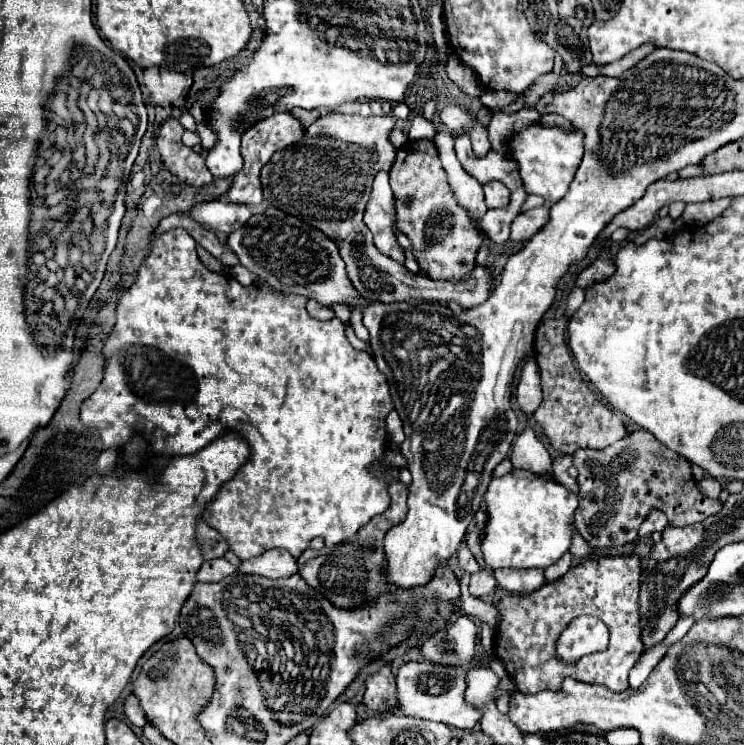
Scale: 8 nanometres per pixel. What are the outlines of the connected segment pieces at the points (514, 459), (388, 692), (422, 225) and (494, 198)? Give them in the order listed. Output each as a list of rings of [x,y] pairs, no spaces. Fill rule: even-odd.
[[[524,428],[524,432],[516,438],[510,452],[510,462],[514,468],[524,468],[540,476],[552,474],[552,458],[532,428]]]
[[[382,664],[372,676],[366,678],[366,694],[364,704],[372,710],[386,710],[390,712],[396,706],[396,682],[392,664]]]
[[[406,142],[392,164],[390,186],[396,196],[396,226],[412,242],[420,270],[432,280],[466,280],[476,266],[474,258],[482,240],[466,210],[460,210],[448,188],[434,142]]]
[[[498,180],[486,182],[482,188],[484,188],[484,196],[486,196],[486,206],[488,206],[488,208],[506,206],[506,202],[510,200],[508,188],[506,188],[502,182],[498,182]]]

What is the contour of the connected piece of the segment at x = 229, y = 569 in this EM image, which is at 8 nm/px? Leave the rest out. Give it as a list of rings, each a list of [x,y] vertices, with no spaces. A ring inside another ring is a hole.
[[[216,558],[216,560],[208,560],[200,566],[196,580],[198,582],[220,582],[224,576],[232,574],[236,568],[226,560],[226,558]]]

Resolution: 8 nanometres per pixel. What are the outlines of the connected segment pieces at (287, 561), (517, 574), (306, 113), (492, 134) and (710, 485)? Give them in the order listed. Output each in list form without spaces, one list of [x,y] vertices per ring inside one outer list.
[[[268,550],[252,560],[244,560],[238,566],[240,572],[244,574],[258,574],[258,576],[266,576],[266,578],[288,578],[292,574],[298,572],[298,564],[296,558],[292,558],[286,550]]]
[[[500,568],[494,572],[494,578],[498,584],[512,592],[534,592],[544,584],[544,572],[542,570],[512,570],[512,568]]]
[[[296,108],[294,110],[294,116],[302,122],[304,128],[308,128],[318,118],[318,110],[300,110],[300,108]]]
[[[522,108],[516,114],[506,114],[504,112],[495,112],[487,126],[490,146],[496,152],[504,152],[508,138],[512,134],[518,134],[524,126],[532,126],[540,122],[540,114],[534,108]]]
[[[712,477],[704,478],[706,479],[697,482],[701,492],[710,498],[718,498],[720,492],[723,490],[721,483],[716,479],[712,479]]]

